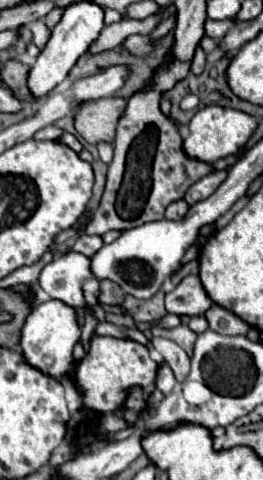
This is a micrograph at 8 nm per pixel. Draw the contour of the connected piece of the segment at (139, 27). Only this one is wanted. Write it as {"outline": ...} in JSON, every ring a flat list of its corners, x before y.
{"outline":[[149,16,145,20,123,20,111,26,105,26,99,34,99,38,89,46,89,54,99,54,105,50,113,50,115,46,119,46,127,36,131,34,149,34,155,30,155,26,159,24,157,16]]}

